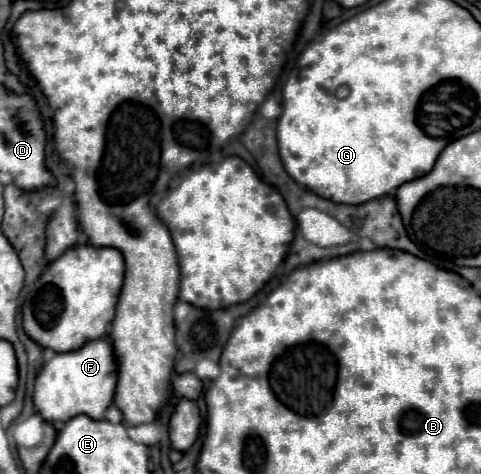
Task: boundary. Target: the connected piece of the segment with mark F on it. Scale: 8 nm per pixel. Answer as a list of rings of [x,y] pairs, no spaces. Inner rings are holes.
[[[107,337],[87,341],[83,347],[75,351],[55,353],[51,361],[47,361],[37,379],[35,379],[35,395],[33,403],[45,421],[67,421],[75,415],[89,415],[91,419],[103,419],[105,409],[113,401],[113,391],[117,385],[117,357],[113,355],[113,345]]]

